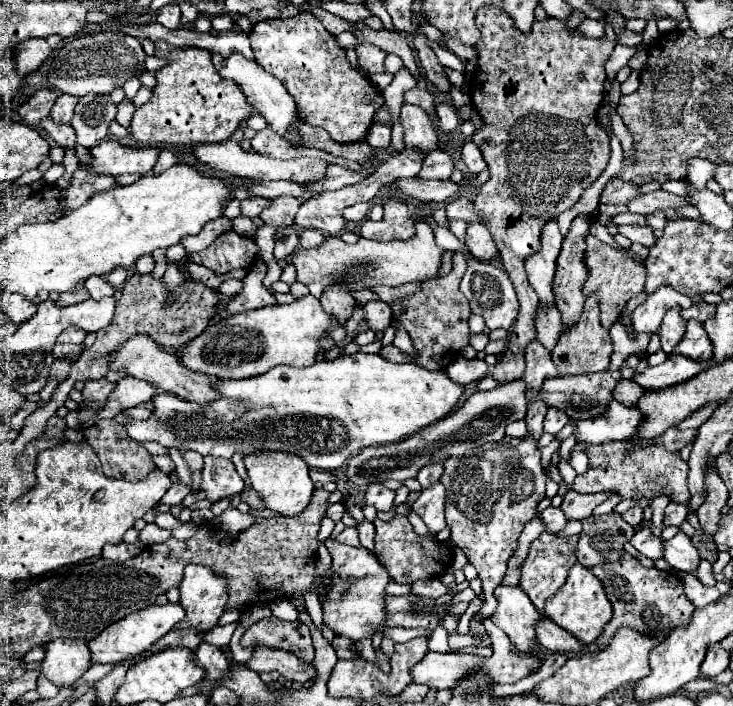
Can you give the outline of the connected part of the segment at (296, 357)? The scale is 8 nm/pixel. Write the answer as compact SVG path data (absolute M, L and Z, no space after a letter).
M309 294L293 304L275 304L269 308L227 316L207 326L195 340L185 344L179 356L185 368L223 380L261 376L275 366L305 368L315 362L315 356L321 350L319 340L325 338L325 330L331 326L339 326L337 320L333 316L327 316L319 300Z

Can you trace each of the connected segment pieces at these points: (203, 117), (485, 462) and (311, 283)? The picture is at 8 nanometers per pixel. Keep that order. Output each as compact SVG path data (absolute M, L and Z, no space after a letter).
M167 42L155 44L155 56L165 58L167 64L159 68L157 86L147 104L139 106L133 114L129 134L141 146L159 144L201 144L225 142L233 136L241 120L253 112L245 94L237 84L219 76L211 64L211 54L201 48L175 48Z
M529 434L521 440L505 436L497 444L483 444L481 448L475 448L475 454L471 452L471 456L449 458L445 462L441 484L445 486L445 492L447 492L445 518L451 530L449 540L457 548L461 548L467 560L477 568L479 578L483 582L483 592L485 592L485 602L478 611L478 618L470 622L470 634L487 633L482 621L486 617L491 617L497 608L494 590L505 578L507 562L517 548L517 538L521 536L525 524L537 516L537 504L545 498L545 470L541 466L541 450L537 448L537 442L533 442Z
M417 220L415 236L409 240L375 242L361 238L357 244L345 244L339 236L327 236L327 240L313 250L297 248L291 254L291 264L297 268L297 282L305 284L313 296L321 296L329 284L343 284L349 292L373 290L375 286L403 286L407 282L423 282L439 276L443 248L435 244L433 230Z

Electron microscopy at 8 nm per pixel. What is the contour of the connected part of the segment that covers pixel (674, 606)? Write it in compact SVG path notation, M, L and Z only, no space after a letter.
M621 552L621 558L617 562L599 564L591 572L603 582L607 598L613 604L613 618L607 622L603 634L595 640L597 648L609 644L609 640L621 626L633 628L641 634L649 634L653 638L663 638L665 628L679 628L689 624L695 606L685 596L683 580L677 574L657 568L645 568L629 552Z

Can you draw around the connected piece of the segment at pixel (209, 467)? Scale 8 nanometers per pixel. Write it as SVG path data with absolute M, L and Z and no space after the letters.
M205 456L205 468L203 468L203 480L199 486L207 496L209 502L217 502L221 498L229 498L237 492L243 492L245 482L237 474L231 460Z

